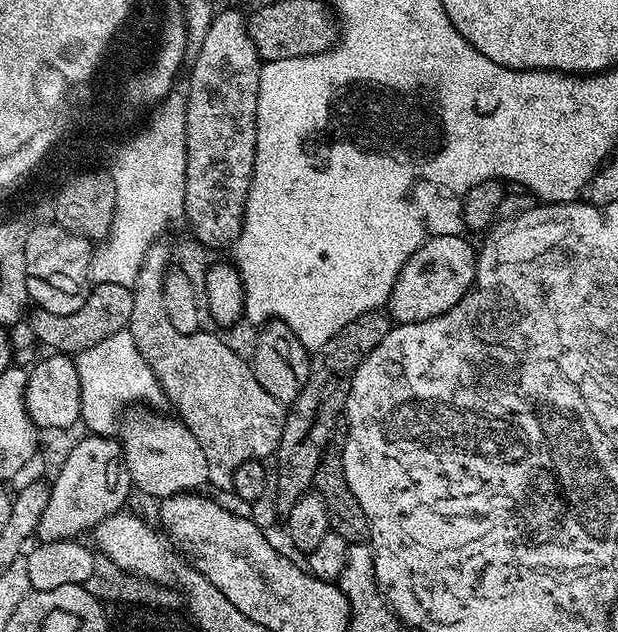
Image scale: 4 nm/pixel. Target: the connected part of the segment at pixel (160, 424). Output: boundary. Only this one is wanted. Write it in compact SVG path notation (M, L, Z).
M155 411L129 413L121 421L121 444L131 484L138 492L140 489L154 499L162 499L199 491L204 488L202 485L208 484L209 463L205 463L205 451L201 451L201 443L197 443L187 425L174 416L158 417Z

